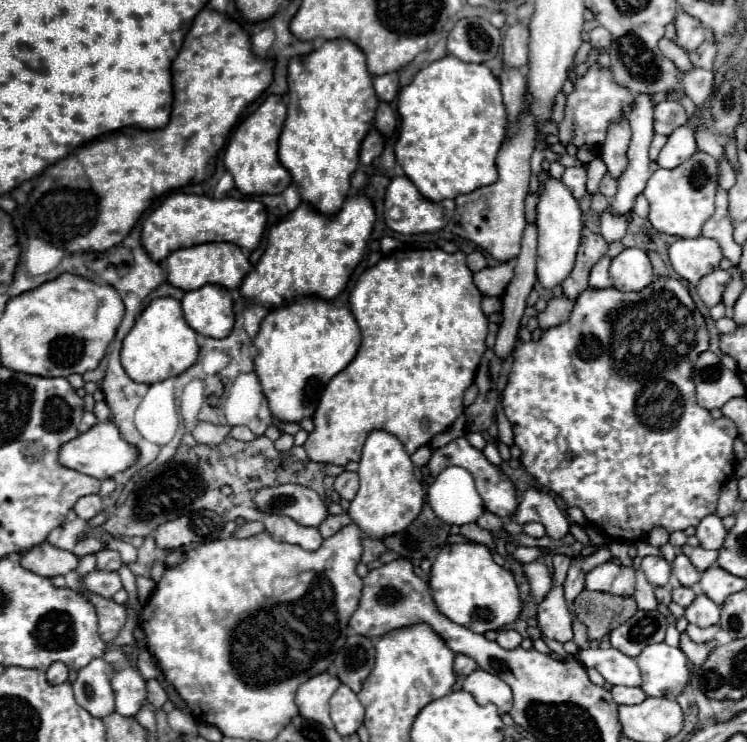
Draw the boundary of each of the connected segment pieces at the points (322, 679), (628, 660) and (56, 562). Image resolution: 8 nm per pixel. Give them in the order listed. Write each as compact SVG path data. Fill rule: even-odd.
M321 672L303 682L297 690L297 706L303 718L321 722L323 726L333 726L329 718L329 698L341 686L341 680L329 672Z
M589 648L579 650L577 658L587 666L595 668L609 684L621 684L621 686L641 686L641 674L635 658L625 656L623 652L609 648Z
M47 542L31 550L25 550L21 556L21 566L45 578L65 576L67 572L73 572L77 564L79 564L79 558L73 552L59 550Z

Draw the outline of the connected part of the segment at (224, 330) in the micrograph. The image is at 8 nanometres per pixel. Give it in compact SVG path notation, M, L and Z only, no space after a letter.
M207 284L203 288L185 292L183 300L185 322L203 336L225 338L235 322L231 292L223 286Z

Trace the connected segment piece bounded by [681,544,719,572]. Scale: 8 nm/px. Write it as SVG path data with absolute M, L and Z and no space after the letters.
M685 544L683 548L681 548L681 552L693 562L693 566L699 570L699 572L705 572L707 568L711 568L715 562L717 562L717 550L705 550L705 548L701 548L701 546L697 546L697 548L691 548L689 544Z

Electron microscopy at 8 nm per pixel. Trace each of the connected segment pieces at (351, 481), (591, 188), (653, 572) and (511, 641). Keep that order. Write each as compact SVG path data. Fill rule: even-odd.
M343 472L341 476L335 478L335 490L343 500L351 502L357 494L357 486L359 486L359 478L355 472Z
M595 158L587 164L587 192L589 194L595 194L599 190L599 182L605 174L607 174L607 168L601 158Z
M645 556L645 558L643 558L643 564L641 564L641 570L645 572L647 580L649 580L653 586L667 586L671 566L669 566L669 562L667 562L665 558Z
M501 630L499 636L497 636L497 644L503 646L503 648L507 648L507 650L517 648L521 644L521 640L523 640L521 634L515 632L515 630Z

